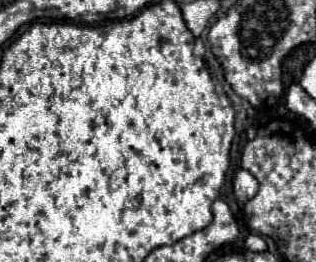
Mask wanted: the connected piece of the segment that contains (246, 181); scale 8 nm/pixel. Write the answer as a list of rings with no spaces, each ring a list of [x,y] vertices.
[[[239,170],[233,180],[233,190],[235,190],[235,196],[241,200],[241,202],[247,202],[255,196],[259,188],[259,182],[247,172],[247,170]]]

